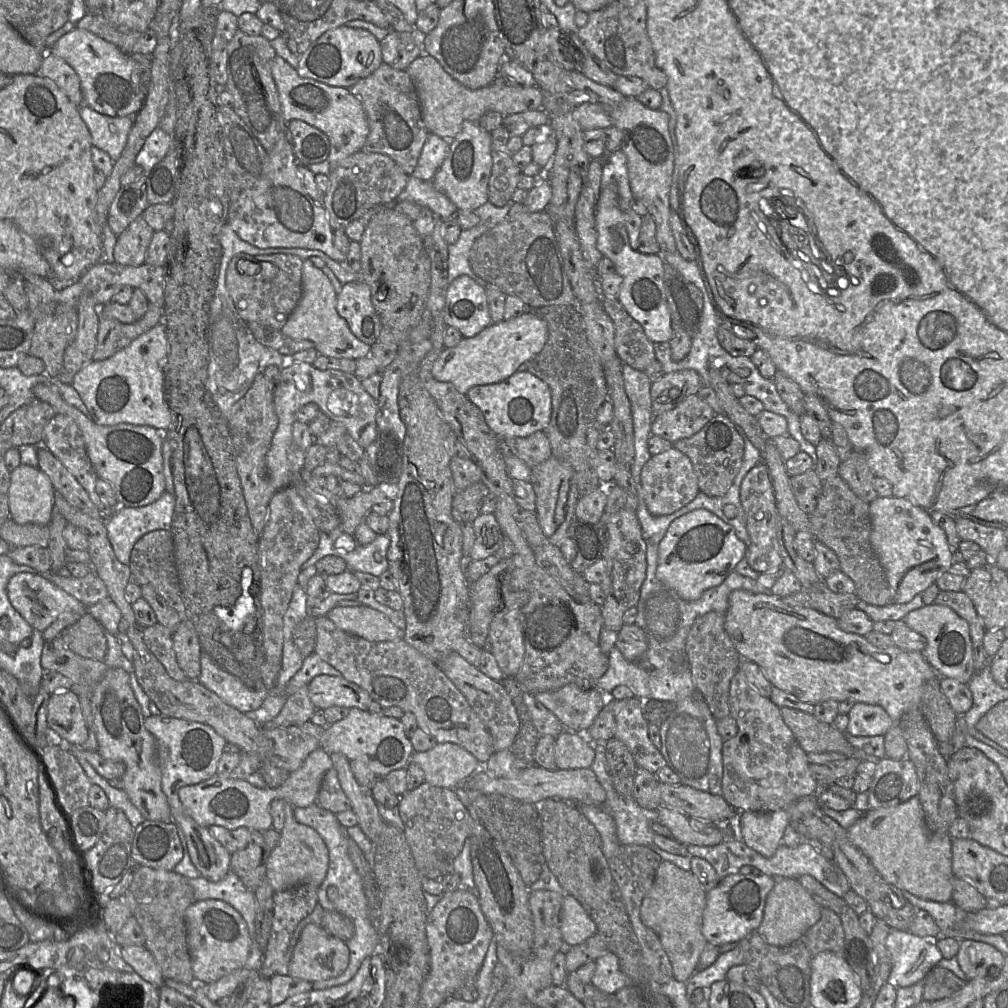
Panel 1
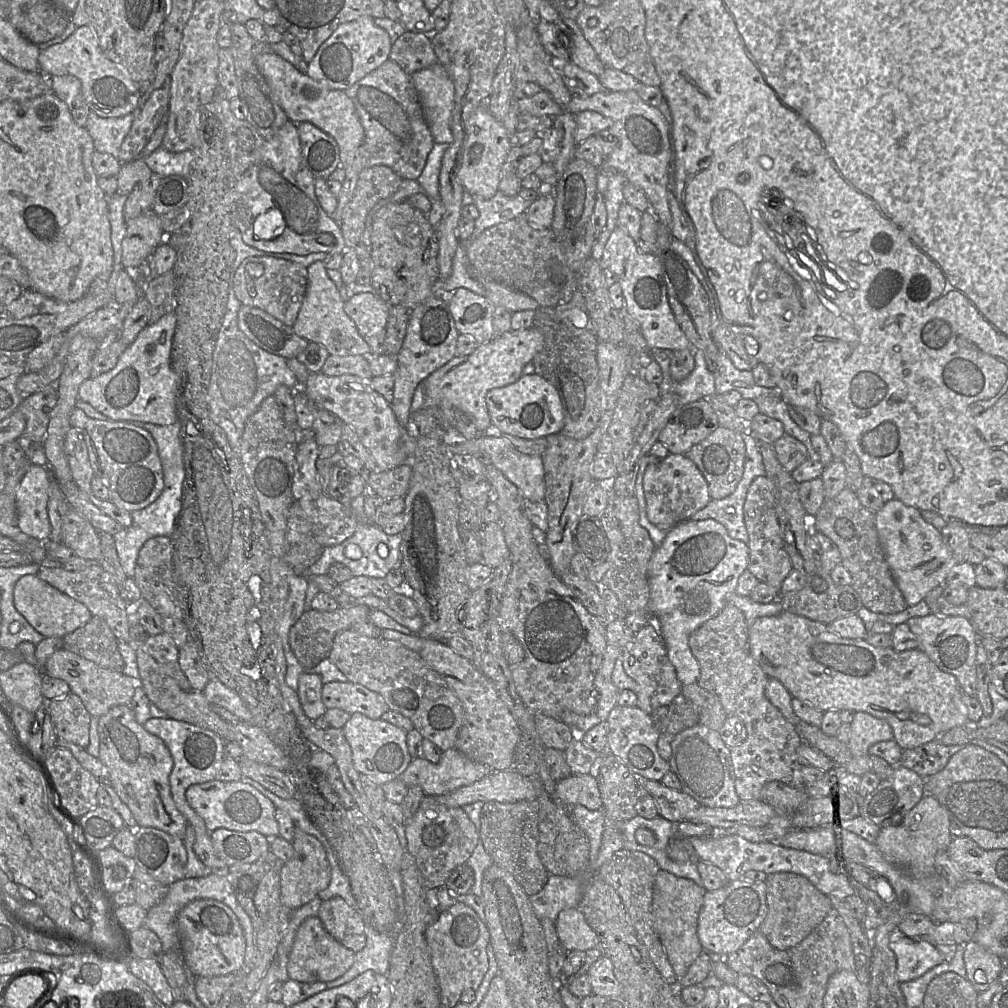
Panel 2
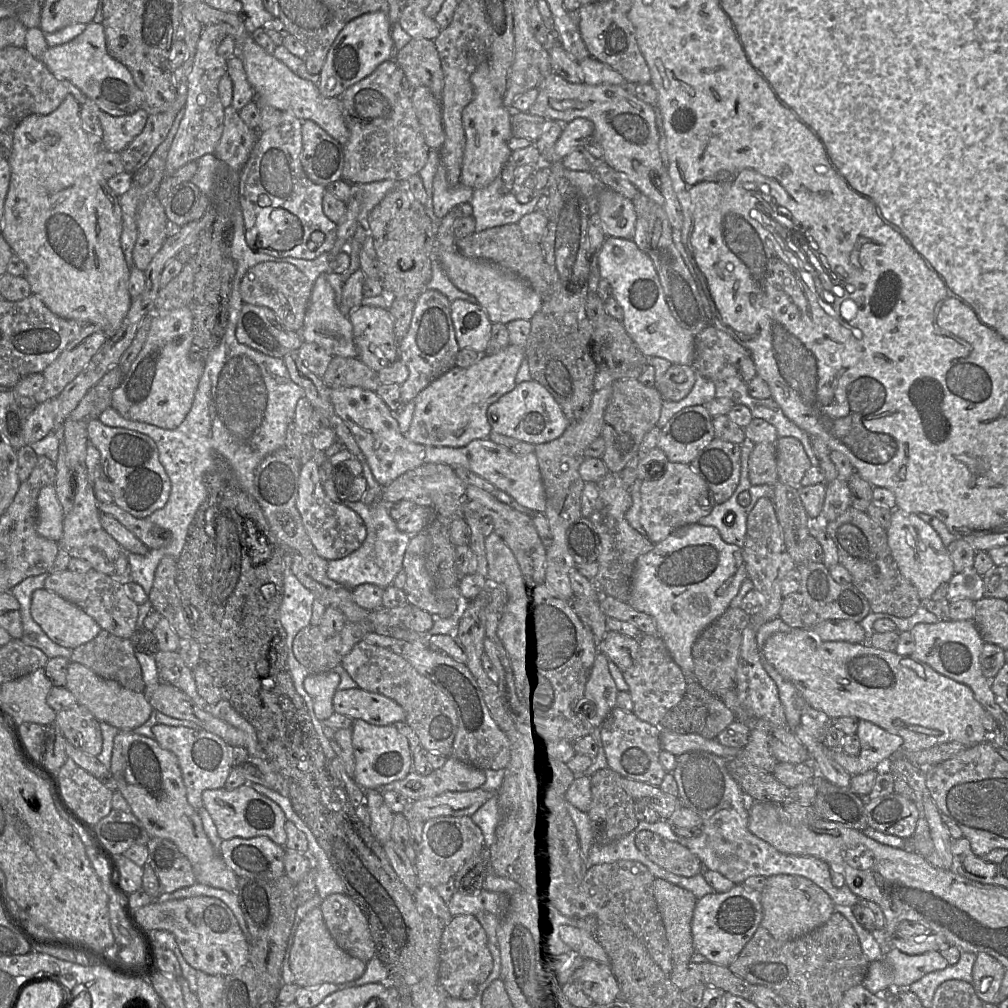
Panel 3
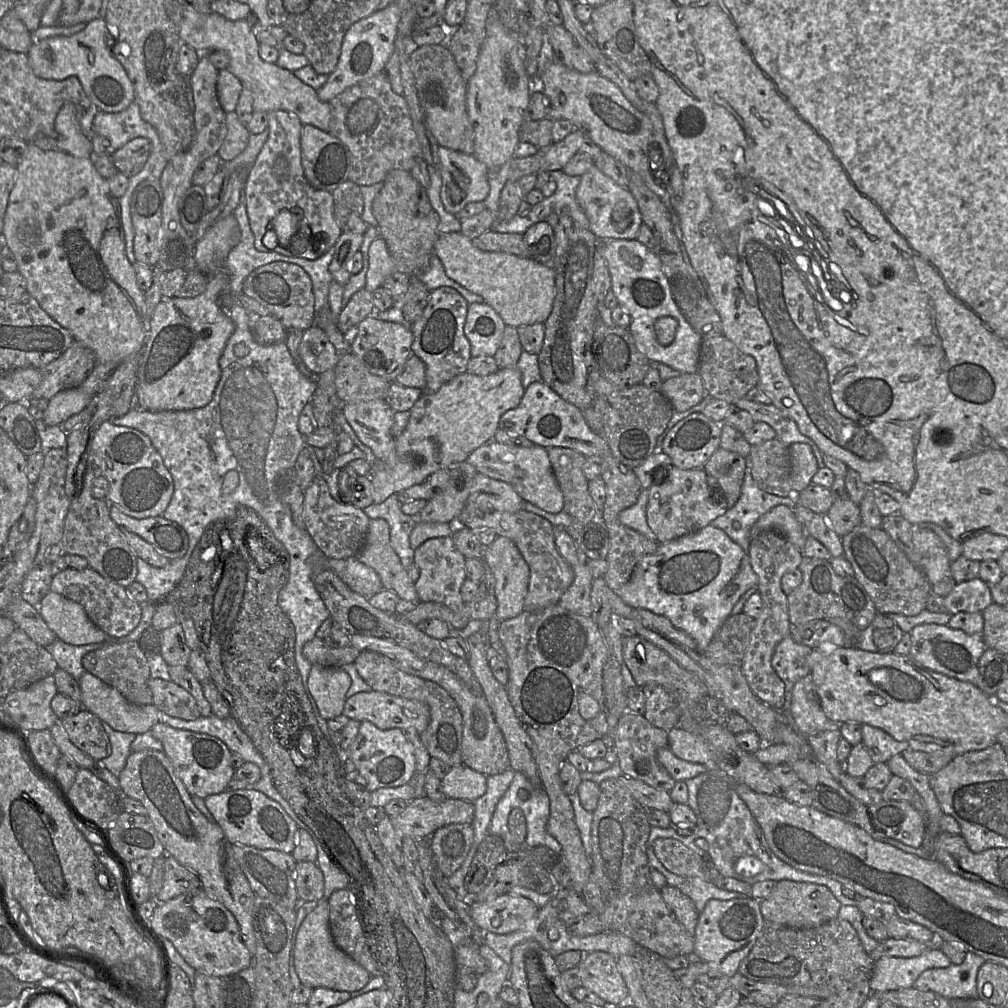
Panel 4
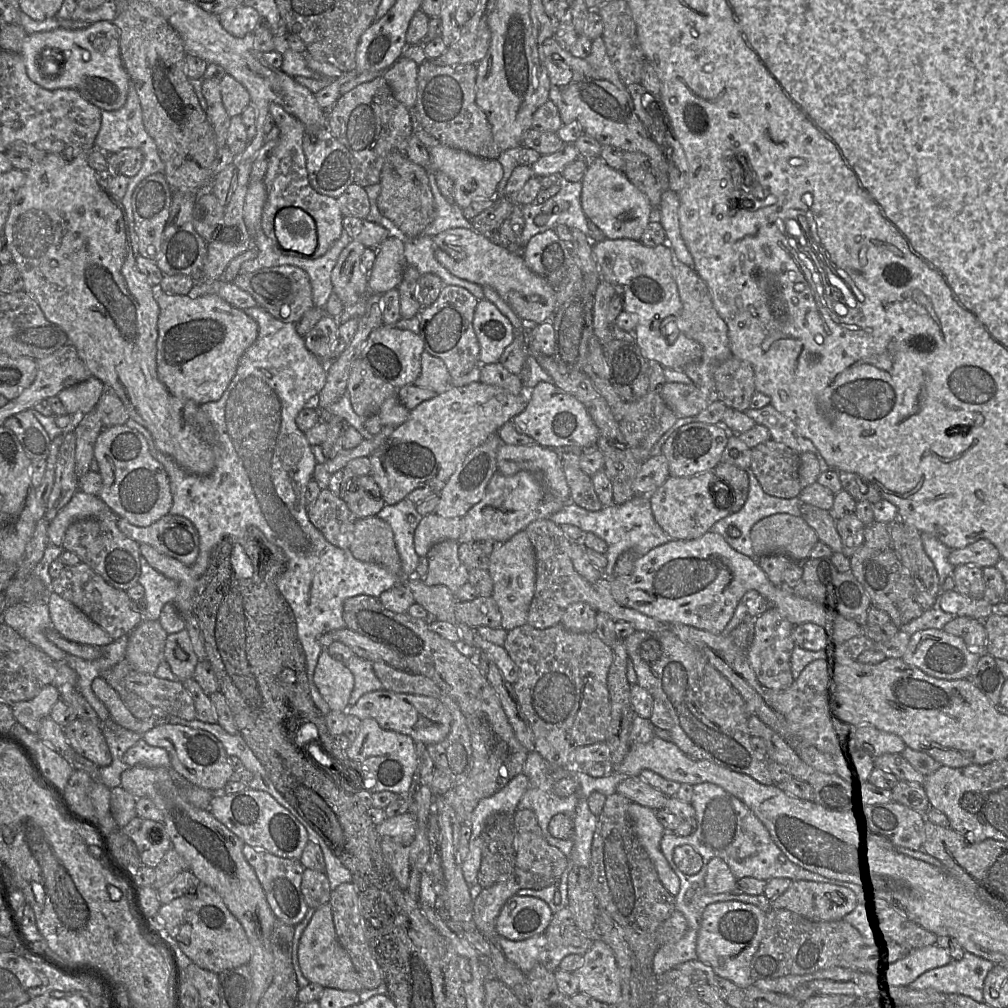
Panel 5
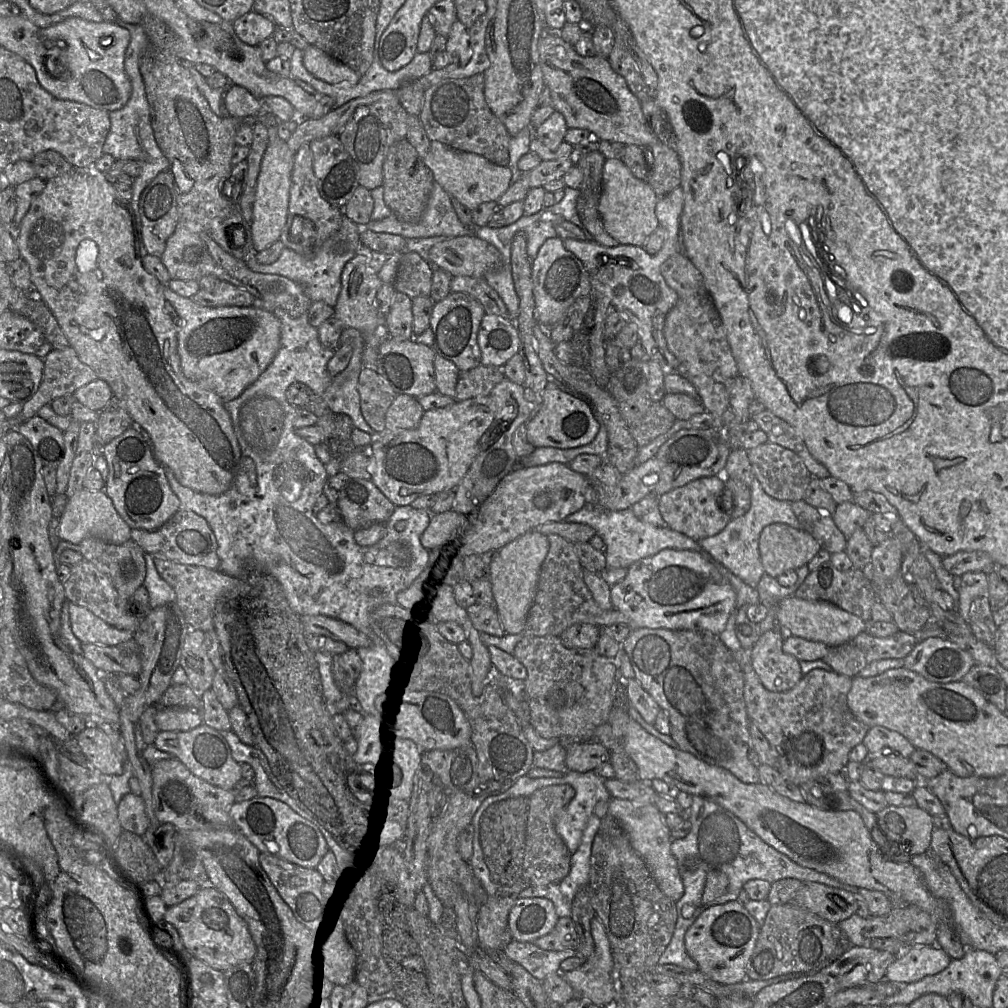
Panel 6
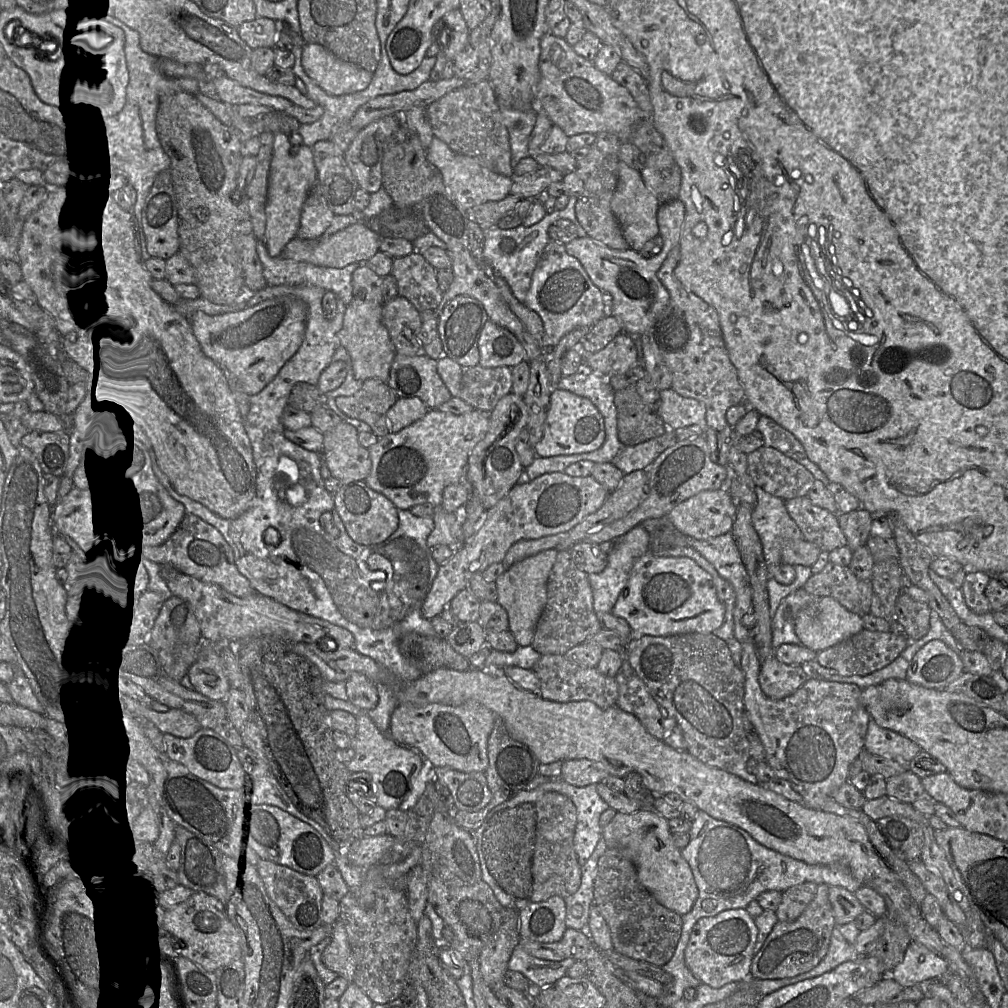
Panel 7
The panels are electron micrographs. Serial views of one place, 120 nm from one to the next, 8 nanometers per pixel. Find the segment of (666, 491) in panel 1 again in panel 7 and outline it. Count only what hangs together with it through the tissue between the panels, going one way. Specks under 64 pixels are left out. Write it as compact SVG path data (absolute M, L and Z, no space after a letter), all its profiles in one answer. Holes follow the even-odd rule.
M727 489L706 490L677 504L666 519L681 534L708 540L732 531L737 505Z

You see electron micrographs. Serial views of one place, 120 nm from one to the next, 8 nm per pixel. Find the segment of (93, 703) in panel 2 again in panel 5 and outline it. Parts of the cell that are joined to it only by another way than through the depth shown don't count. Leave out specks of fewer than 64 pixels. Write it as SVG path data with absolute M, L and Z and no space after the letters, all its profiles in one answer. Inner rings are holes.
M96 677L91 684L92 691L106 706L110 719L117 725L136 732L145 734L160 723L168 723L162 713L155 714L146 720L136 718L125 705L120 695L102 678Z

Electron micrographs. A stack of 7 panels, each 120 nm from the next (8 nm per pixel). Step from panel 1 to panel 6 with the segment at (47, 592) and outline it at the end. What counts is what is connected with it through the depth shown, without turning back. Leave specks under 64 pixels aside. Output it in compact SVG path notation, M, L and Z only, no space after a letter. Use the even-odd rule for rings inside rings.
M70 604L68 613L71 630L82 644L114 646L133 638L132 631L114 628L80 606Z

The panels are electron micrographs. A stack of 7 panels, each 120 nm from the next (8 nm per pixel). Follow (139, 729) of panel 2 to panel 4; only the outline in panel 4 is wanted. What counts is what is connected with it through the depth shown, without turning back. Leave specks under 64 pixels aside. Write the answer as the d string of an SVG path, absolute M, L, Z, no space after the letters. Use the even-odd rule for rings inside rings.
M146 748L131 752L118 776L119 790L138 800L147 810L166 854L173 856L182 866L192 870L200 879L201 888L222 903L235 917L242 940L254 957L256 939L252 925L252 910L256 894L235 860L231 843L222 828L209 821L194 805L191 795L175 774L164 751Z

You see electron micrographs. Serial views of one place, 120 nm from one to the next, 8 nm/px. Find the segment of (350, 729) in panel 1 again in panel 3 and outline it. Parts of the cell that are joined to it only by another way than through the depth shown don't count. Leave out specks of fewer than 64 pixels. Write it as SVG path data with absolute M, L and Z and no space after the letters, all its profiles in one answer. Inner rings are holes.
M363 720L352 723L354 780L364 790L379 790L382 786L404 779L413 771L412 752L408 740L394 725L375 726Z

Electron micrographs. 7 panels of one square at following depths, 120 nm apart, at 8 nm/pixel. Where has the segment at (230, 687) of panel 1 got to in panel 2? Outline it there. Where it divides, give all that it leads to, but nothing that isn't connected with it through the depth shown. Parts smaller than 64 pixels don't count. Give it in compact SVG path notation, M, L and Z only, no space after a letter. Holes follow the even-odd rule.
M210 678L203 693L211 705L221 706L239 719L252 722L252 715L242 698L219 680Z

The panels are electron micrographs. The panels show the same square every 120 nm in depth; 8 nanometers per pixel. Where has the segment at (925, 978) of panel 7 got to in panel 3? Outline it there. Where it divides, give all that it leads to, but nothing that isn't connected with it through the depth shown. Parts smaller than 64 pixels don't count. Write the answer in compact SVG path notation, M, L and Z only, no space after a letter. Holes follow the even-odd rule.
M887 948L882 958L870 963L862 984L875 995L888 996L907 989L926 974L943 970L948 965L939 951L909 955L896 948Z

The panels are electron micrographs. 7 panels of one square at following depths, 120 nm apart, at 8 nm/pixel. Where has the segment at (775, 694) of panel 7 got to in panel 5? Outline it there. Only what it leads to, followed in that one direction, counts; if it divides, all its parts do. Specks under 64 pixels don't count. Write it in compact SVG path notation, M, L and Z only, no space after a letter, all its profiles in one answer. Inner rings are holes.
M772 605L754 619L754 638L747 649L747 657L759 684L765 689L783 691L794 682L791 672L791 656L795 647L792 639L793 628Z

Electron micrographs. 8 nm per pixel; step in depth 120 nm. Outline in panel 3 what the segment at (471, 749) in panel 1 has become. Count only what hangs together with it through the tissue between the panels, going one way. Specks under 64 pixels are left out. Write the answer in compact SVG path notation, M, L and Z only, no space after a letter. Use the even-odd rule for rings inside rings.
M358 642L340 664L359 689L378 693L397 702L405 711L405 722L416 733L421 747L431 753L451 756L458 718L453 702L432 681L421 675L403 657L391 650Z

